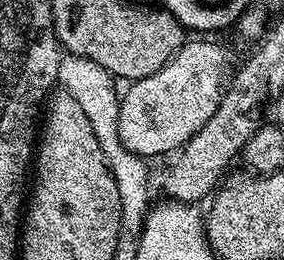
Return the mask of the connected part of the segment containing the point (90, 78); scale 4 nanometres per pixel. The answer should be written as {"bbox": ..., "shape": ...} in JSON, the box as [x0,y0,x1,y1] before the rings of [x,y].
{"bbox":[57,55,148,197],"shape":[[[66,55],[63,56],[60,63],[57,84],[65,93],[72,95],[72,99],[76,99],[76,103],[80,103],[84,115],[88,115],[88,123],[92,123],[92,131],[96,131],[96,139],[100,139],[100,147],[104,151],[108,167],[116,179],[116,191],[126,189],[126,197],[142,197],[142,188],[148,184],[147,162],[122,145],[118,134],[120,89],[114,86],[117,85],[116,78],[108,71],[104,71],[104,67],[100,67],[100,63],[92,63],[92,59]]]}

